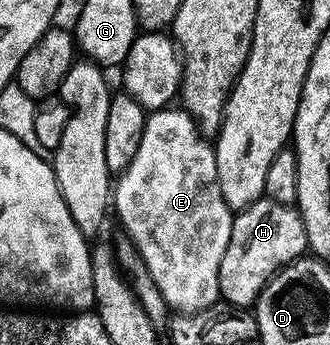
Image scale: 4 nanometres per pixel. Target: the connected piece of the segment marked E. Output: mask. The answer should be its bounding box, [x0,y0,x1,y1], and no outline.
[112,110,234,313]

